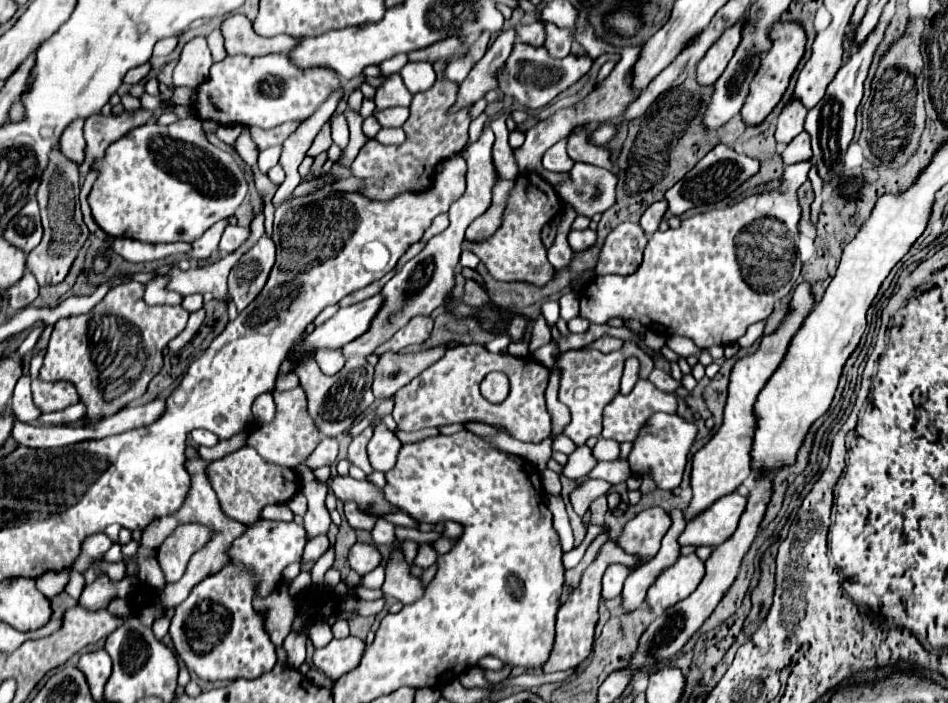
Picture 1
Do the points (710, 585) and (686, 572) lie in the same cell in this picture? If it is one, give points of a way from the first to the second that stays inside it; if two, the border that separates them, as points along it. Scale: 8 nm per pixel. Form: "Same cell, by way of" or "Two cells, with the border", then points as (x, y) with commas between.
Two cells, with the border (660, 611), (669, 609), (678, 601), (682, 601), (682, 599), (691, 595), (698, 588), (700, 581), (702, 581), (705, 575), (704, 562)

